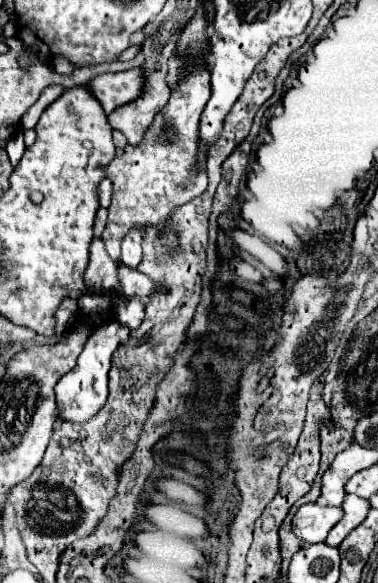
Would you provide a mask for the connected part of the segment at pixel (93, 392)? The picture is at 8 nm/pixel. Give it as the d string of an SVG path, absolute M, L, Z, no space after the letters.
M110 319L110 321L104 321L102 325L98 325L94 329L92 337L88 337L84 351L78 357L76 369L66 373L56 383L54 393L58 399L58 419L70 421L70 423L82 423L82 421L88 421L90 417L94 417L102 409L102 405L108 399L108 371L112 365L112 355L120 347L118 329L120 329L120 323L116 319Z

